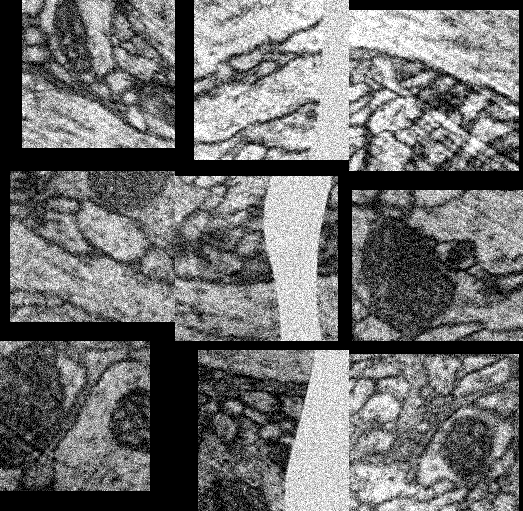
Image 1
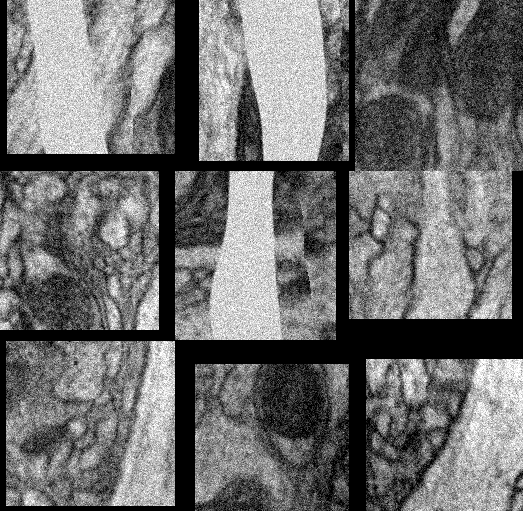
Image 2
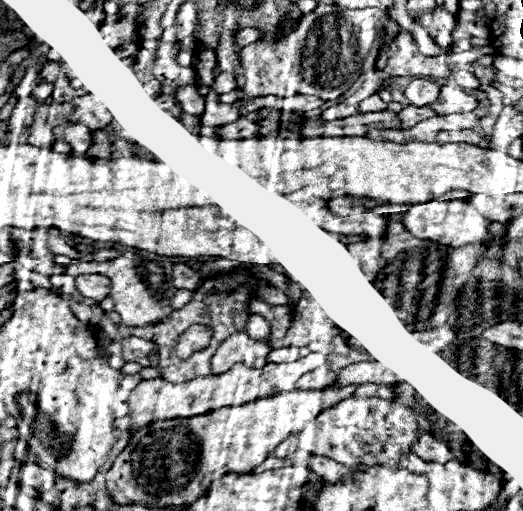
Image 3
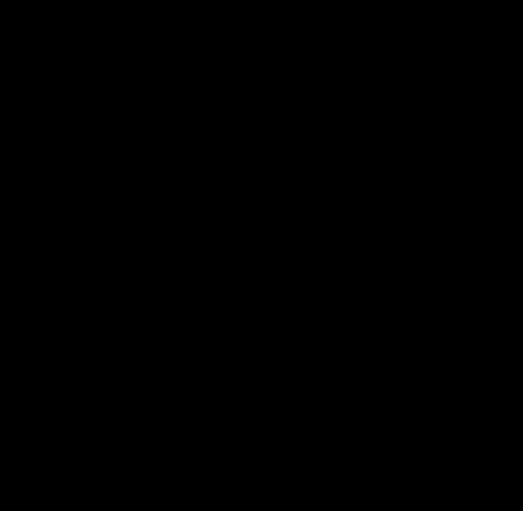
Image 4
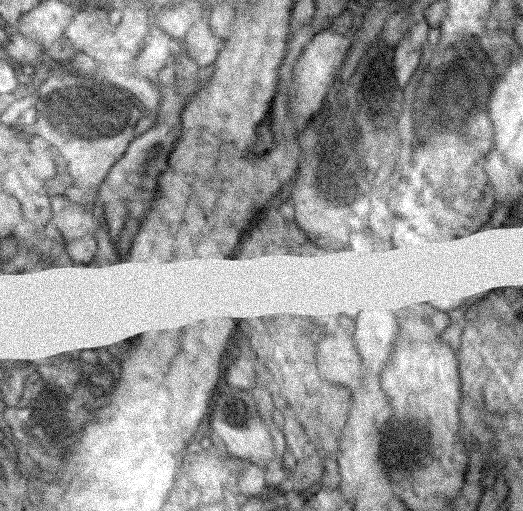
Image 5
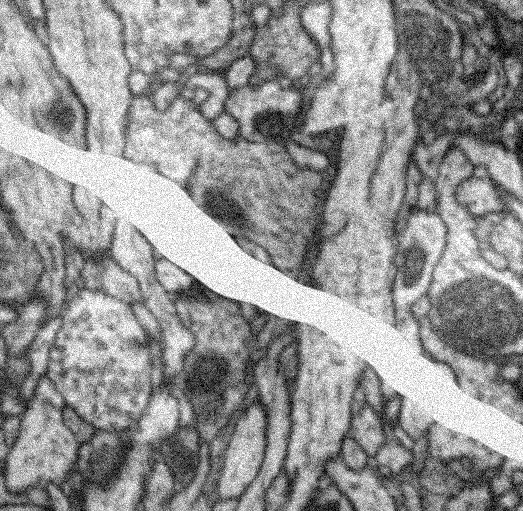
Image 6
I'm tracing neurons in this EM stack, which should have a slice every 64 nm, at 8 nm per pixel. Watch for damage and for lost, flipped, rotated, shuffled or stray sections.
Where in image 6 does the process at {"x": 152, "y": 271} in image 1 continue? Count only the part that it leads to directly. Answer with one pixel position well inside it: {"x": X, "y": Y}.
{"x": 288, "y": 358}

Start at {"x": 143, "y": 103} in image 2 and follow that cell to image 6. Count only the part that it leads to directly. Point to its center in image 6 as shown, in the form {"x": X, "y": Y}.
{"x": 241, "y": 460}

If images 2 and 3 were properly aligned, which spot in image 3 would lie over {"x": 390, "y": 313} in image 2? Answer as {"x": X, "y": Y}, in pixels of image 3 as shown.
{"x": 204, "y": 400}

